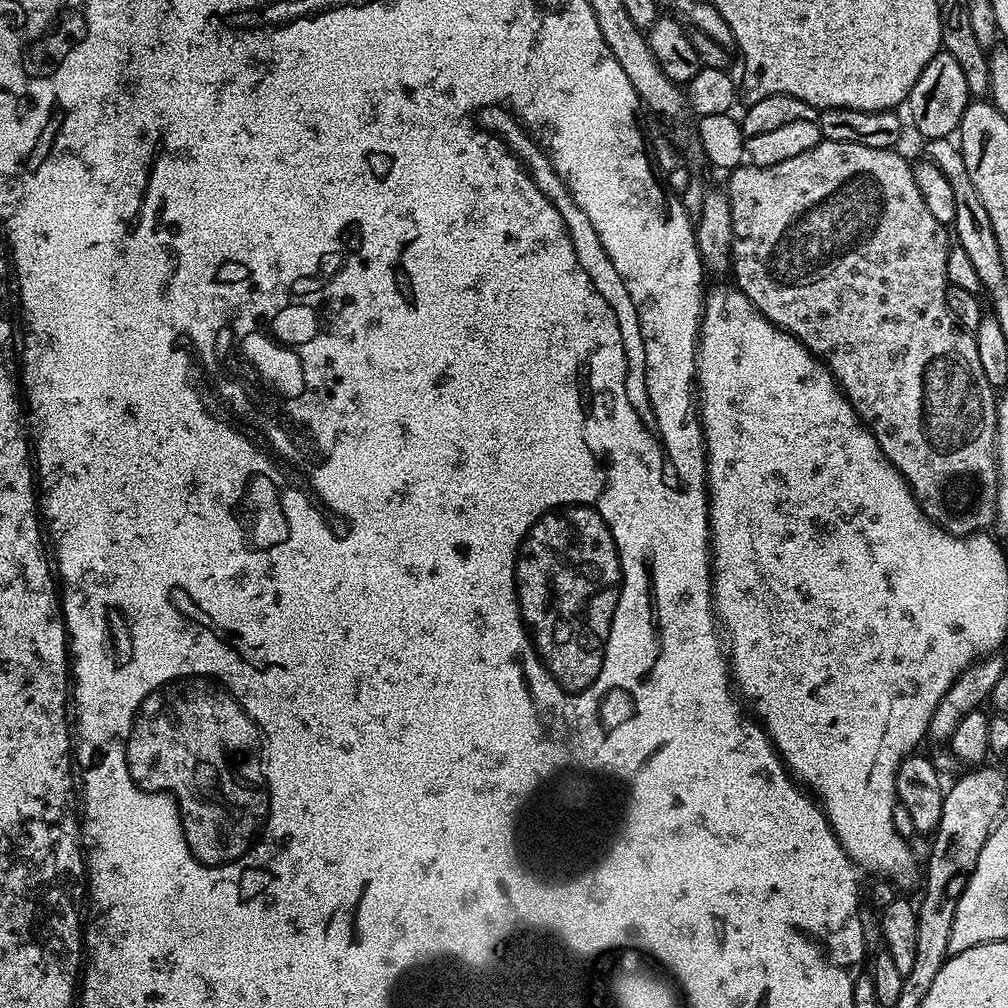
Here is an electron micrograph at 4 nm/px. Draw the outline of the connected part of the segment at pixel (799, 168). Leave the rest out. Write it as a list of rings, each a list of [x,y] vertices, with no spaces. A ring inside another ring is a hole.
[[[821,139],[820,143],[815,144],[810,150],[806,150],[802,154],[794,154],[794,158],[786,158],[786,162],[778,162],[774,166],[758,166],[757,164],[748,162],[739,168],[731,169],[729,176],[732,177],[729,178],[728,185],[726,185],[730,210],[734,218],[731,275],[733,277],[736,276],[736,281],[734,281],[735,287],[739,291],[744,292],[746,298],[750,298],[750,302],[758,312],[761,312],[771,324],[796,337],[813,356],[823,361],[828,371],[831,372],[832,377],[840,385],[844,395],[848,397],[848,403],[852,405],[852,409],[860,417],[860,423],[871,432],[872,437],[878,442],[882,454],[903,476],[905,482],[908,484],[908,489],[912,491],[912,496],[919,502],[920,509],[923,510],[925,516],[933,524],[945,530],[988,530],[988,527],[992,523],[995,525],[998,520],[996,515],[996,499],[998,498],[998,486],[1000,485],[1000,474],[996,465],[996,405],[998,403],[998,396],[990,382],[986,380],[985,371],[982,370],[981,359],[978,358],[978,346],[976,345],[975,335],[971,332],[961,330],[956,321],[953,320],[950,310],[946,306],[946,290],[949,286],[948,275],[946,274],[946,258],[948,257],[948,249],[950,247],[949,229],[942,222],[938,222],[938,218],[934,218],[934,214],[930,214],[930,206],[926,206],[926,202],[918,190],[918,182],[916,181],[916,173],[913,165],[911,163],[908,165],[898,153],[899,151],[890,148],[858,146],[854,142],[834,142],[833,140]]]

